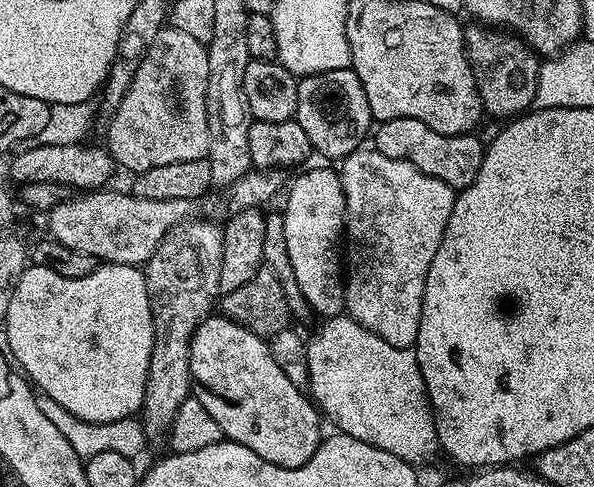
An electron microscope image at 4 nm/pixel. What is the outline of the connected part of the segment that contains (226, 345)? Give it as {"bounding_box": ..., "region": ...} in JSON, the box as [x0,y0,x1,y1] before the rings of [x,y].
{"bounding_box":[191,315,323,469],"region":[[[210,315],[203,319],[203,323],[199,323],[199,327],[191,339],[191,375],[193,376],[191,386],[192,396],[197,397],[199,403],[203,403],[203,408],[214,417],[215,423],[219,423],[222,438],[234,441],[243,447],[247,447],[251,451],[255,451],[255,455],[259,455],[259,459],[267,459],[267,463],[275,463],[284,469],[303,467],[303,463],[307,463],[307,459],[311,459],[311,455],[315,455],[315,451],[321,445],[323,440],[321,421],[323,422],[323,417],[317,405],[306,396],[302,389],[295,387],[295,385],[291,383],[291,380],[283,375],[282,368],[279,367],[278,363],[275,363],[275,356],[272,355],[270,342],[266,340],[266,338],[247,331],[247,327],[235,323],[229,317],[224,315]]]}

